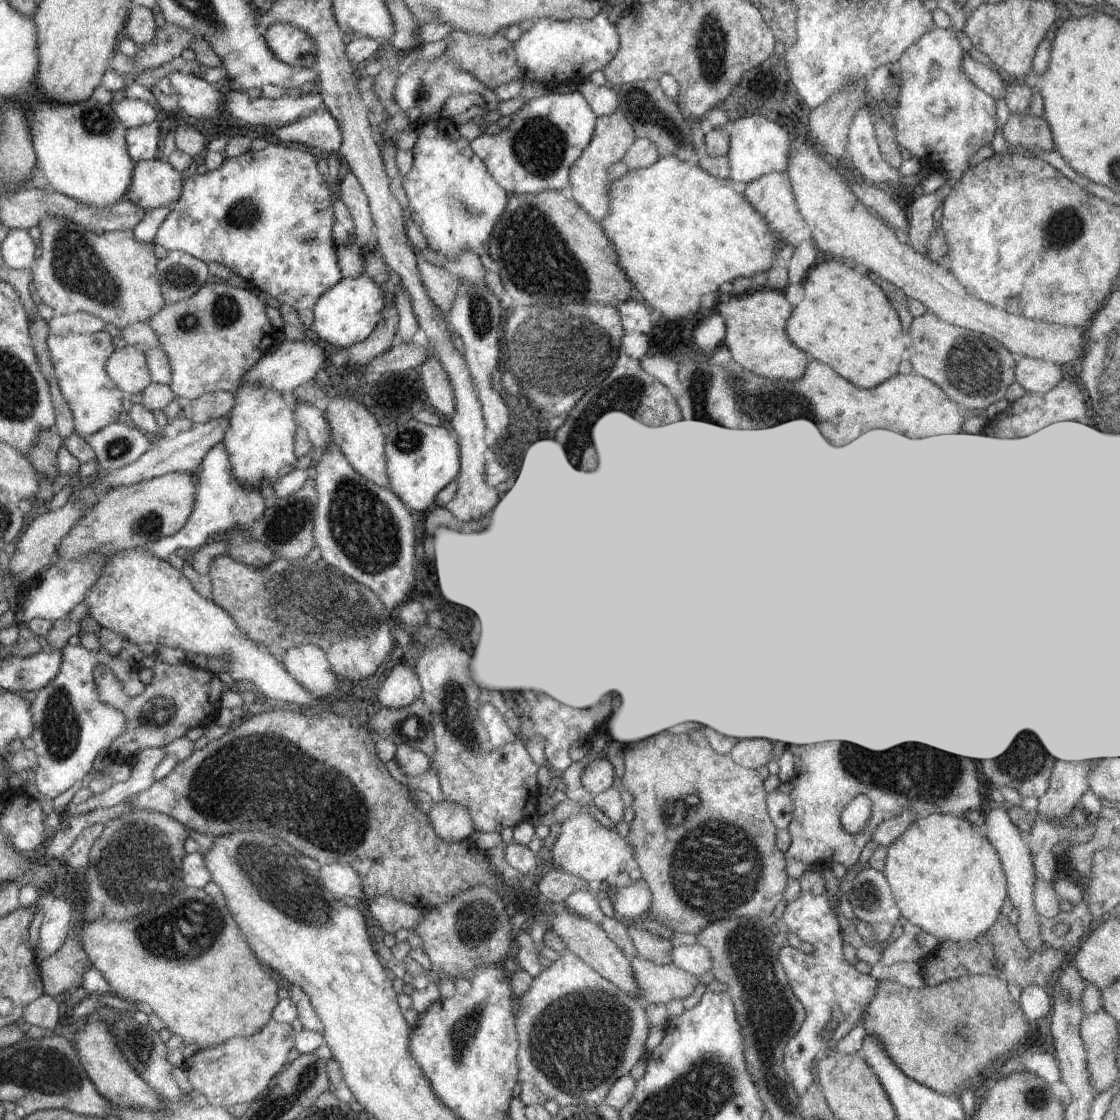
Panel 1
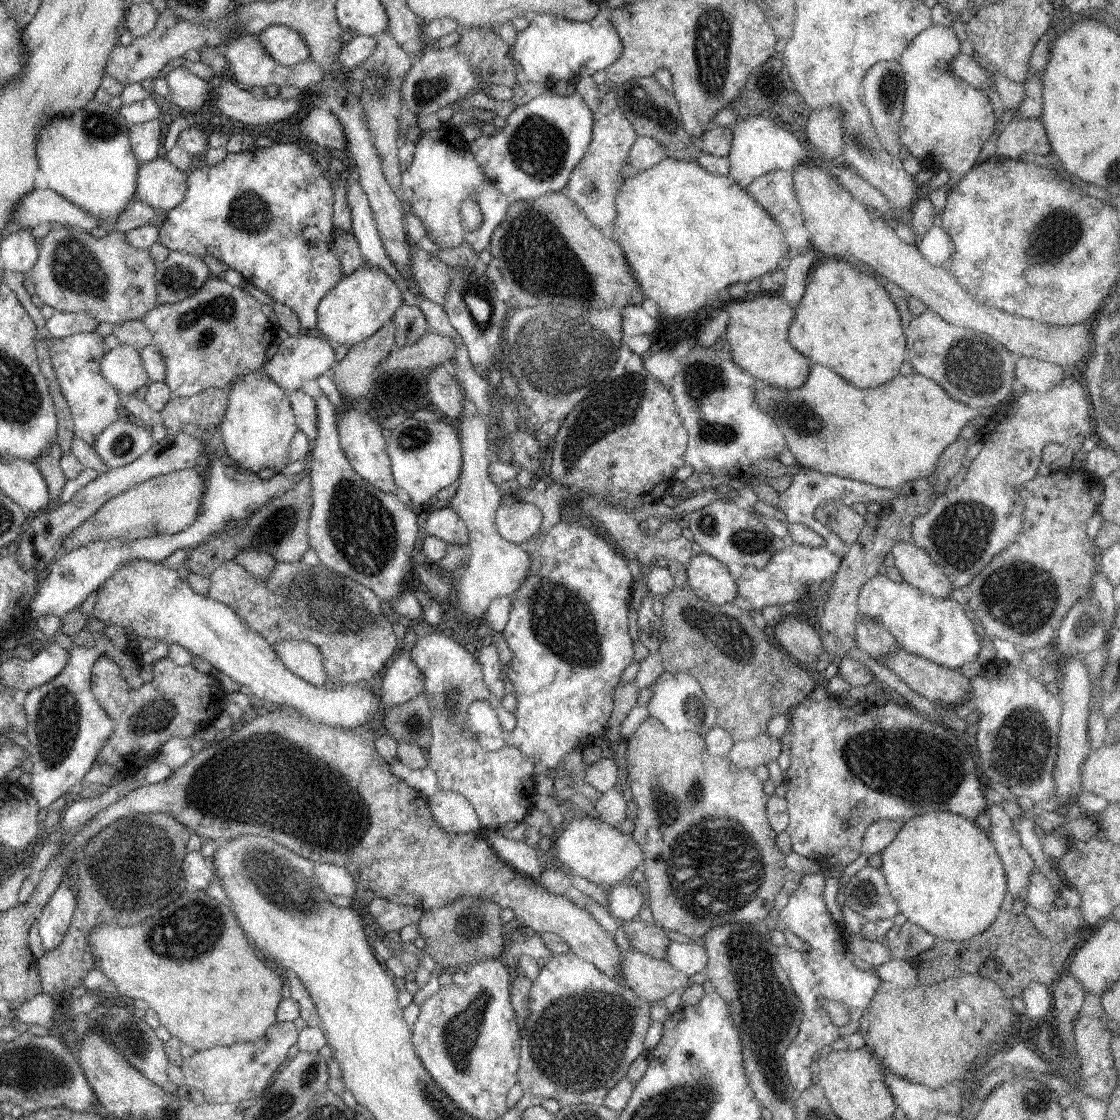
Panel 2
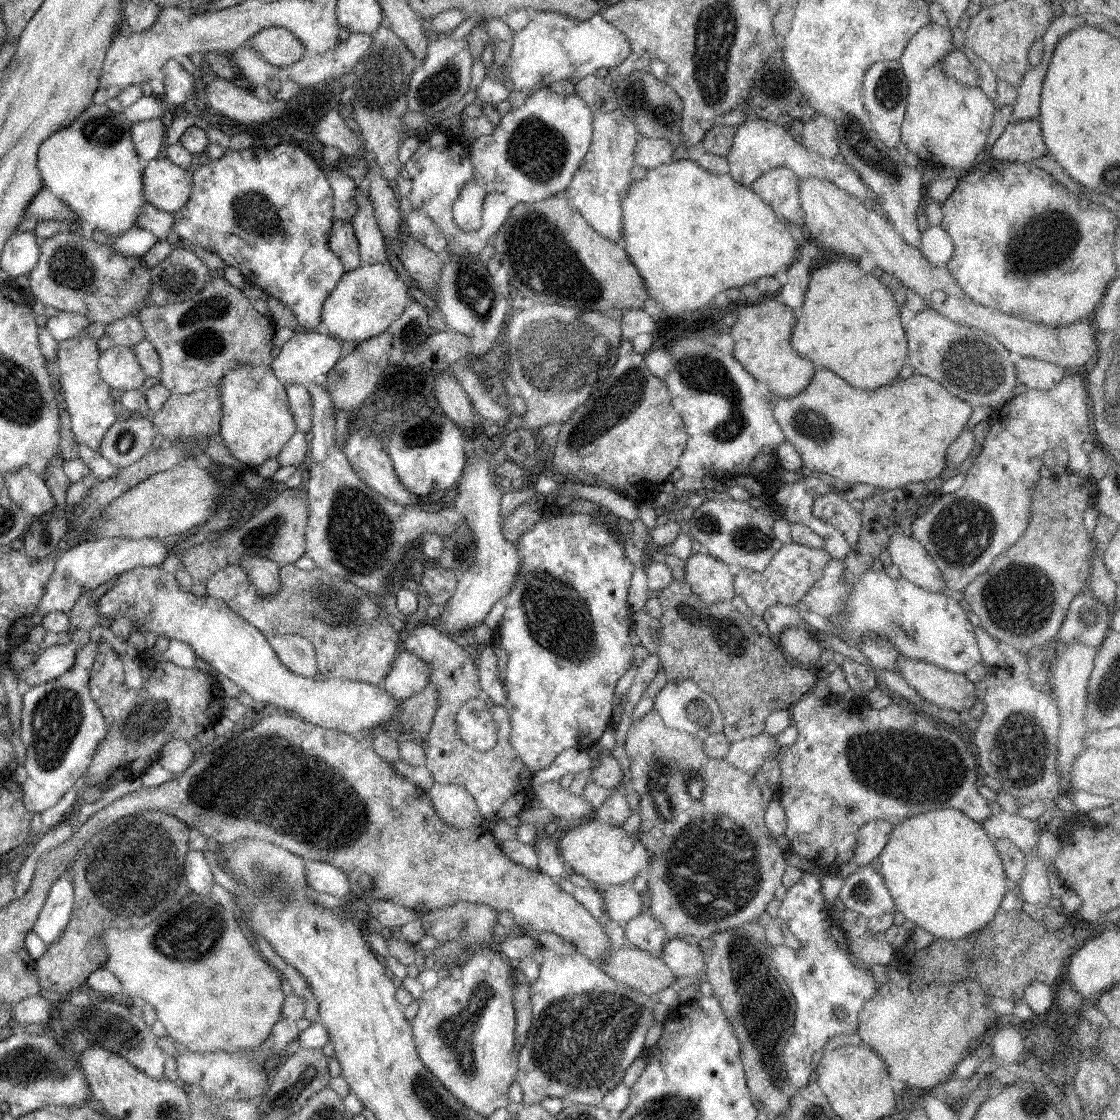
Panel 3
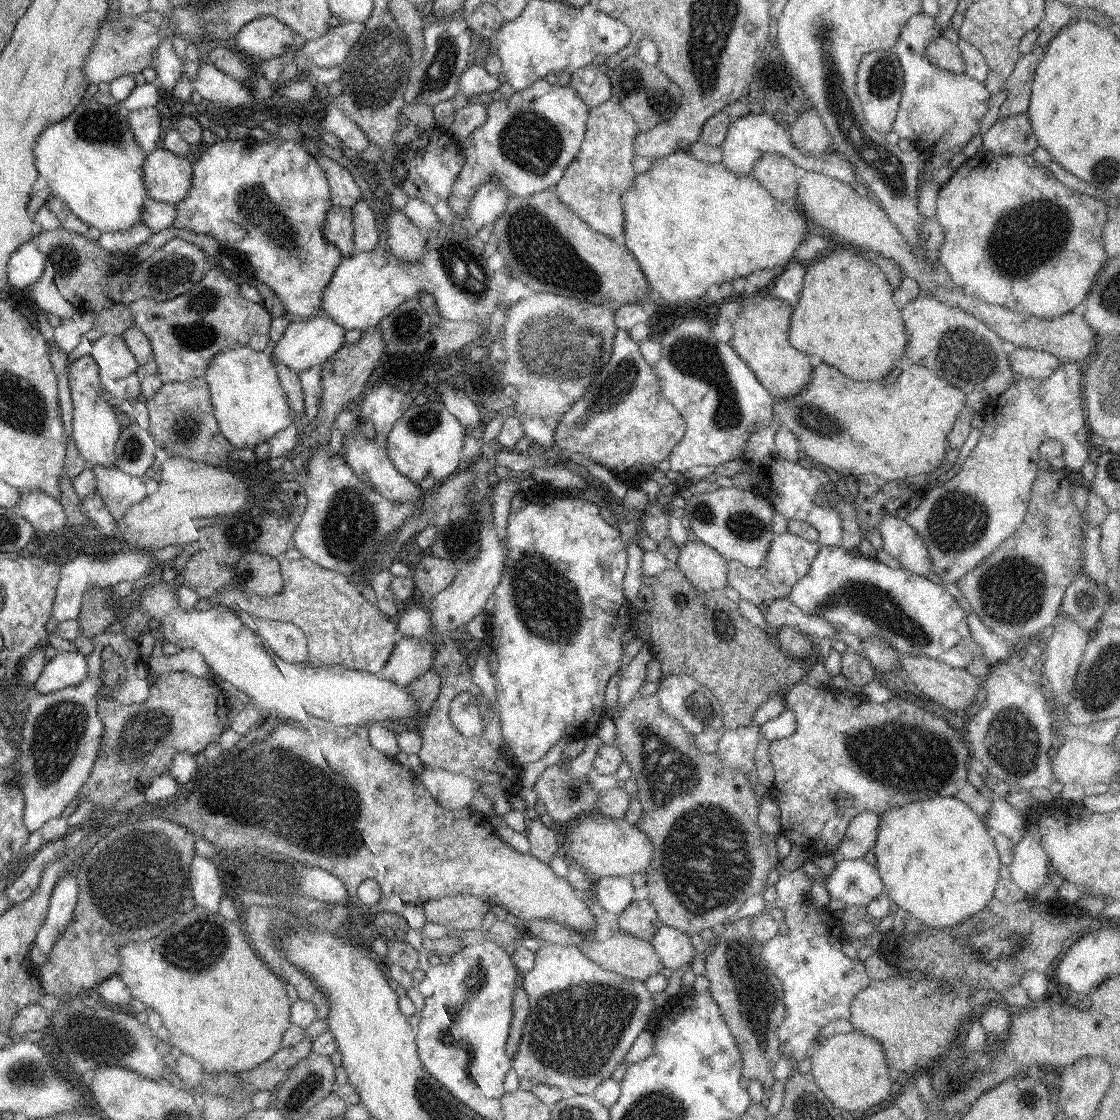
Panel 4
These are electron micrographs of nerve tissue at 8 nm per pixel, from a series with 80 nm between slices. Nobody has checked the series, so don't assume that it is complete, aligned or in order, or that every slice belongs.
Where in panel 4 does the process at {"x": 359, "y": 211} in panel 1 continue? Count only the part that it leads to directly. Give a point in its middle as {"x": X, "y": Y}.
{"x": 366, "y": 234}

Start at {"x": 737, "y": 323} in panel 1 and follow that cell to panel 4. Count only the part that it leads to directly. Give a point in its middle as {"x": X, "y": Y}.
{"x": 761, "y": 338}

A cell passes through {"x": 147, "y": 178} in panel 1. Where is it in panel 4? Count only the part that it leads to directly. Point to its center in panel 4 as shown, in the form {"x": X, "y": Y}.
{"x": 169, "y": 176}

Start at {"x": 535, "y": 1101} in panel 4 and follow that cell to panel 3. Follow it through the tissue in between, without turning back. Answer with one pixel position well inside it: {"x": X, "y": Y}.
{"x": 534, "y": 1119}

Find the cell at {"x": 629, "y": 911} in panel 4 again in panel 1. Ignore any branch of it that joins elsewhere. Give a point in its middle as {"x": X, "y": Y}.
{"x": 658, "y": 950}

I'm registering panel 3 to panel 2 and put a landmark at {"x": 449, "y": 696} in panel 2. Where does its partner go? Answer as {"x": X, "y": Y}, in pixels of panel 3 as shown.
{"x": 449, "y": 696}

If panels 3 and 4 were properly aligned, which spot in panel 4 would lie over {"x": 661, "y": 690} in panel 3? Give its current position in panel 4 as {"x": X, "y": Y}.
{"x": 656, "y": 680}

